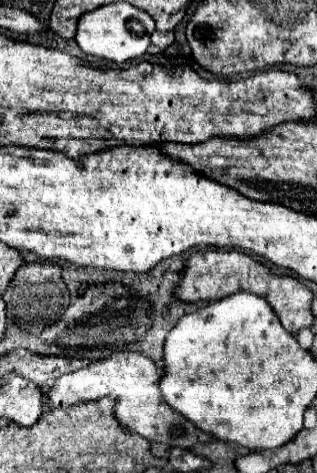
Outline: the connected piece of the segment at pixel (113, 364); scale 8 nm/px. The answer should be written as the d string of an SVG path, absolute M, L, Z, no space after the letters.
M116 352L106 360L94 362L82 370L72 374L64 374L58 378L58 406L74 406L88 400L100 400L104 396L118 396L116 418L124 428L148 438L150 442L164 442L168 446L194 448L198 442L208 442L212 436L198 430L190 420L186 420L180 412L172 410L162 394L160 394L160 376L162 368L154 366L154 362L140 352Z

